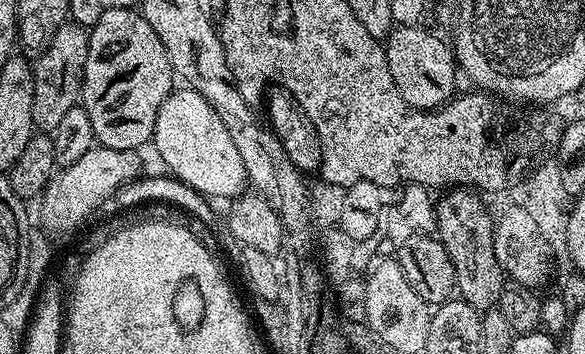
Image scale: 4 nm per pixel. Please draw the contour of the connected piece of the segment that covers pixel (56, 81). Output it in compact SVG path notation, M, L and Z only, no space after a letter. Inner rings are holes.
M66 22L61 26L61 30L57 30L57 34L53 34L49 50L45 50L45 54L41 54L34 61L33 122L40 133L53 133L64 120L64 115L80 103L88 50L88 29L81 24Z

